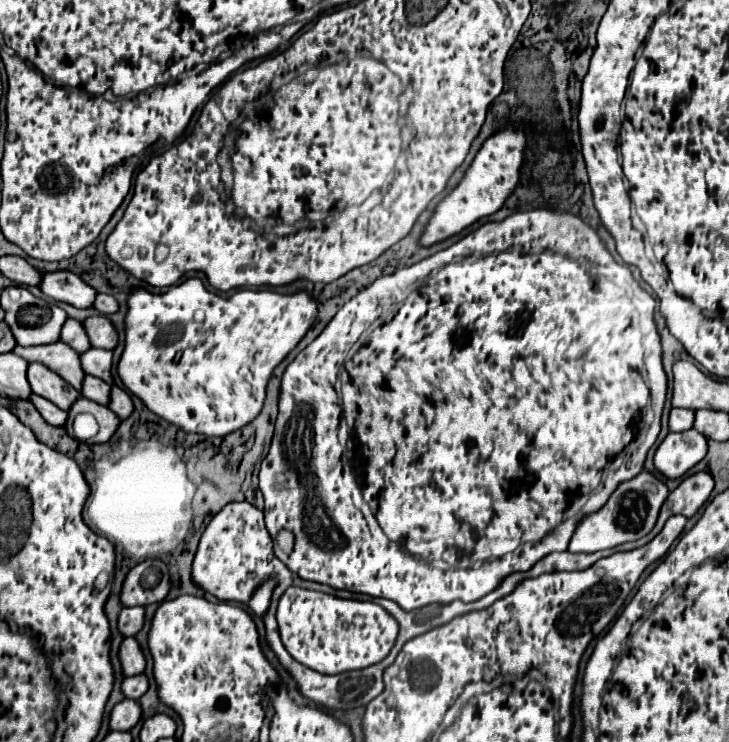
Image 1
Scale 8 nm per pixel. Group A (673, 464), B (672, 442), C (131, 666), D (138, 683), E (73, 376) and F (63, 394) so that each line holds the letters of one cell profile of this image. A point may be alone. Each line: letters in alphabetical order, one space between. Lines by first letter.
A B
C
D
E
F

